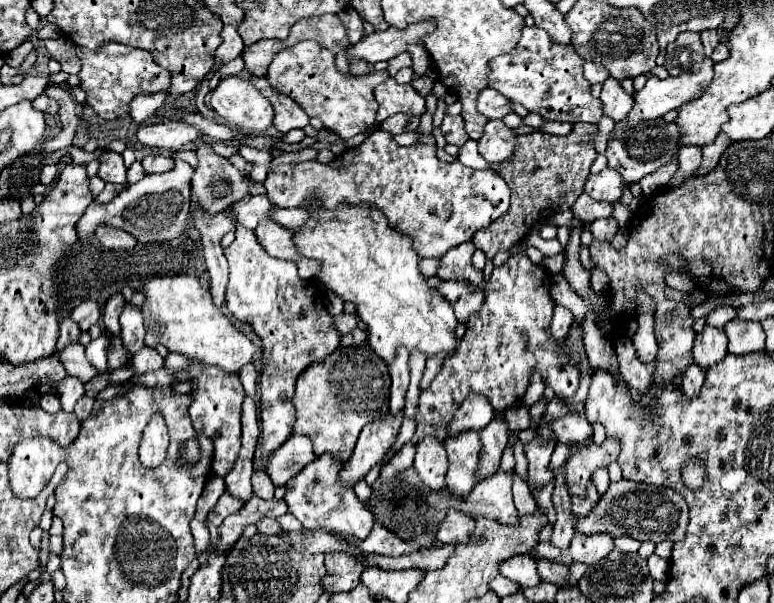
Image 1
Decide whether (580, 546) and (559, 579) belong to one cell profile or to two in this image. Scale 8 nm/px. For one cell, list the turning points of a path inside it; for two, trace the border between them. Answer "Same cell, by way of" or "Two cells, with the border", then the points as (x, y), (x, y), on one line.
Two cells, with the border (533, 556), (544, 557), (546, 560), (558, 561), (562, 564), (569, 566)

